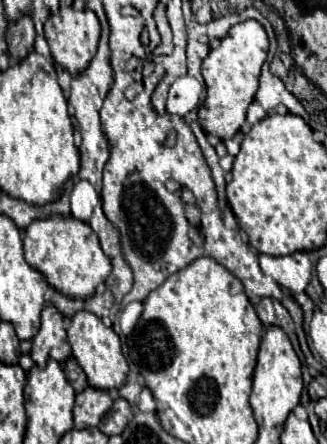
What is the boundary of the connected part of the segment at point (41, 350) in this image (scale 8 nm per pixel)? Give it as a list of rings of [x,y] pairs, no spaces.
[[[46,305],[42,309],[42,325],[38,335],[32,339],[32,351],[30,357],[38,367],[44,367],[48,359],[56,359],[64,363],[70,355],[70,343],[66,339],[66,329],[64,329],[64,315],[56,311],[54,305]]]

